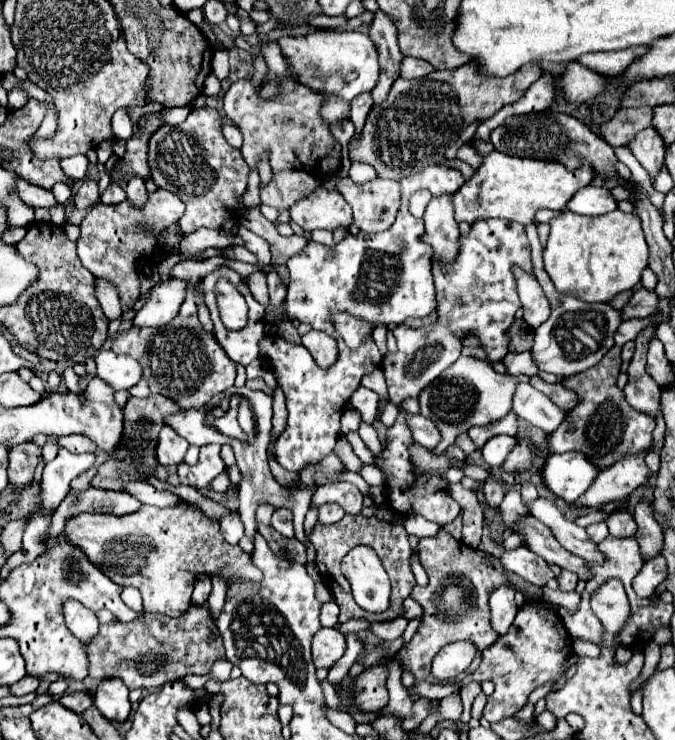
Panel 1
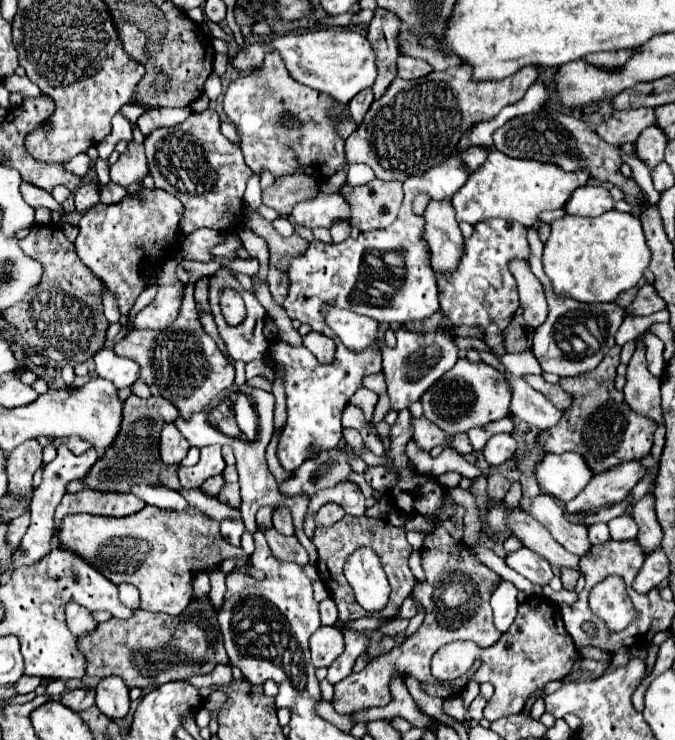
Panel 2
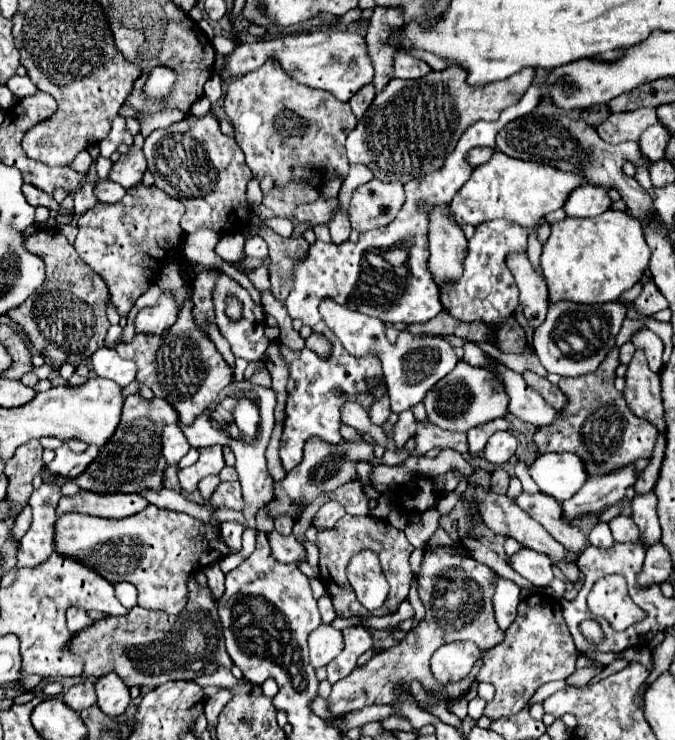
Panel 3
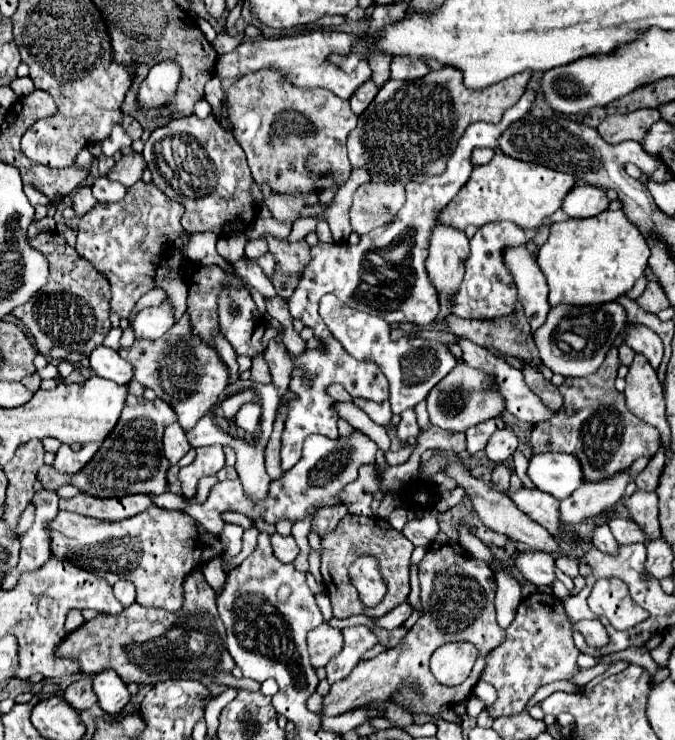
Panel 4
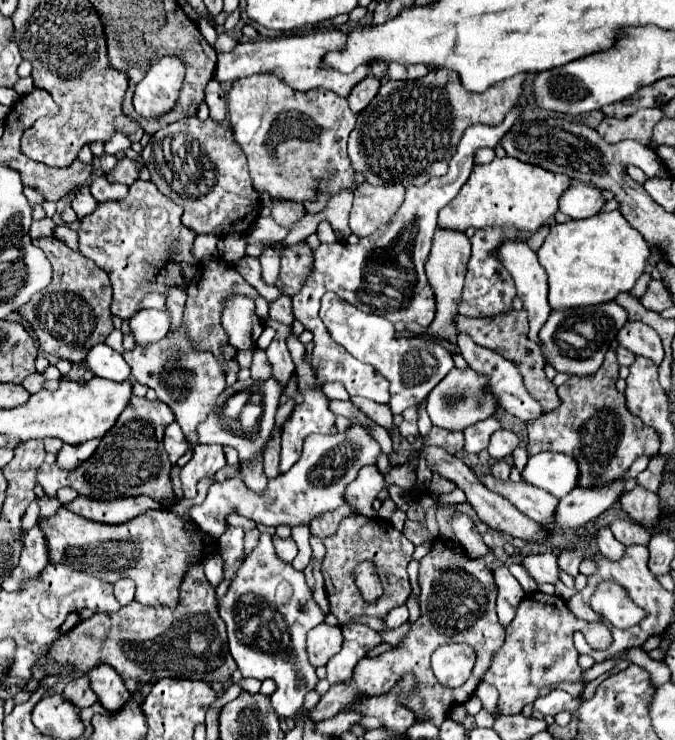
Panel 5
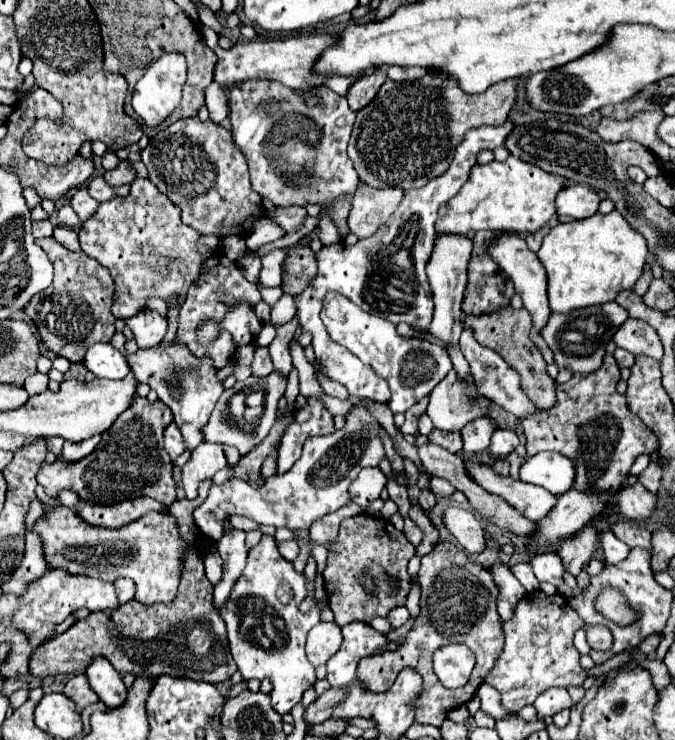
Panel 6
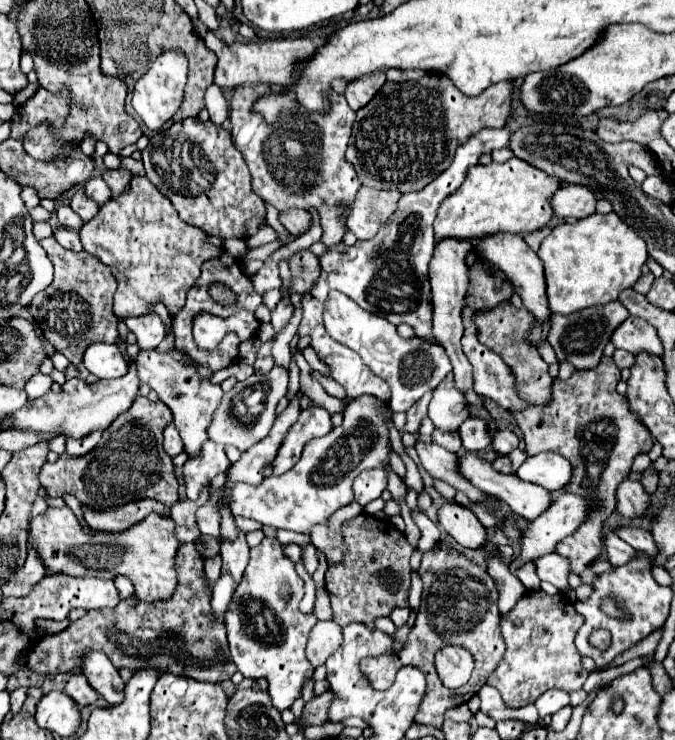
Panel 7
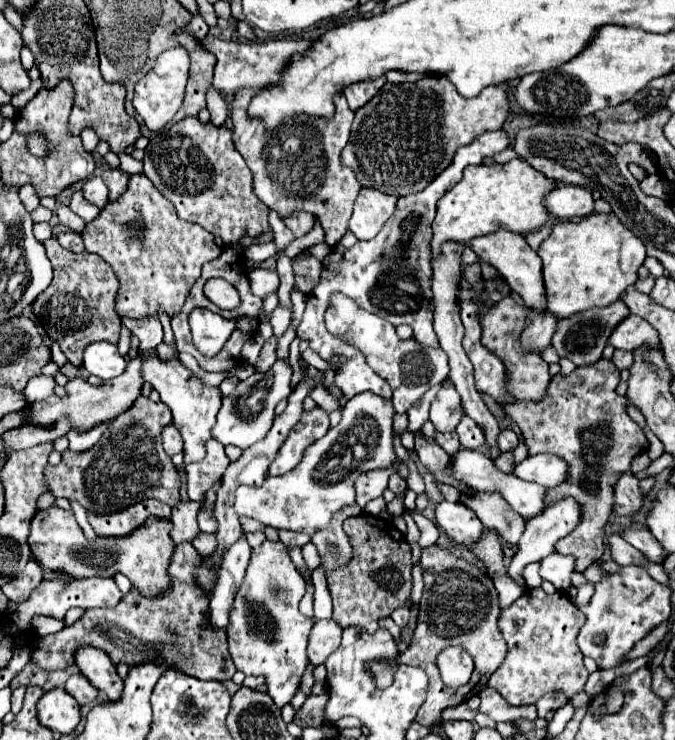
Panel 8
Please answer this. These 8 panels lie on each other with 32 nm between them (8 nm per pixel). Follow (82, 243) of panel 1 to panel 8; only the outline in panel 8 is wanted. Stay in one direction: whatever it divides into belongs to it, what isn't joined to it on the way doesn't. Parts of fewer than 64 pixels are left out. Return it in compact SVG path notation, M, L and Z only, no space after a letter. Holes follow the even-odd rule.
M144 174L130 176L126 194L122 194L114 202L108 202L100 210L100 214L84 226L80 236L84 240L86 252L98 254L104 262L108 262L120 282L120 290L116 294L116 314L120 318L124 318L124 316L126 318L158 316L160 306L172 318L174 314L180 312L190 288L200 278L202 264L206 264L222 254L222 248L218 248L214 244L214 236L204 232L204 228L200 228L198 224L188 224L188 222L180 220L174 204L170 200L166 200Z

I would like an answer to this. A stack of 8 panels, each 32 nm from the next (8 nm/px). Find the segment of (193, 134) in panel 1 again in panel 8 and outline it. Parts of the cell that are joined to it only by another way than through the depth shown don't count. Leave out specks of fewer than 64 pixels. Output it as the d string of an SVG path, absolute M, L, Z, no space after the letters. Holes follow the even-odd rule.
M184 118L170 130L156 134L144 150L144 174L148 180L174 204L178 216L186 222L200 224L214 236L220 236L224 244L240 240L242 236L258 236L268 230L268 206L252 192L252 172L244 164L240 152L232 144L232 132L224 126L202 124L198 118Z

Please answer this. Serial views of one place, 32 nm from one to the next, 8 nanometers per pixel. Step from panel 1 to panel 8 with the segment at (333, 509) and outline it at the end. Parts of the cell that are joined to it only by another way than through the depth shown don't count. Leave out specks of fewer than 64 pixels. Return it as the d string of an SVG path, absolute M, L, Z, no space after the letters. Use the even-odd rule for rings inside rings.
M358 504L342 508L340 512L336 512L336 516L332 516L326 528L320 528L312 534L312 544L316 544L322 566L326 566L328 570L348 564L352 556L352 548L342 530L342 522L350 518L350 514L362 514L362 508Z

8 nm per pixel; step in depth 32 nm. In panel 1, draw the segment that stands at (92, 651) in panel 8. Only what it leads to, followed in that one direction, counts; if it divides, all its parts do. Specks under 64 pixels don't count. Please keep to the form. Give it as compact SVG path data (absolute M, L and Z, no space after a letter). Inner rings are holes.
M102 680L94 694L94 704L112 722L126 722L130 716L128 688L120 680Z

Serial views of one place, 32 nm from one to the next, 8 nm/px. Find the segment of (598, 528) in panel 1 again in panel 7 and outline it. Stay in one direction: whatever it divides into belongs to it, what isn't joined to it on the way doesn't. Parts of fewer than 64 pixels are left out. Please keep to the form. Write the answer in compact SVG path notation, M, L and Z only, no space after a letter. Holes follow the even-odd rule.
M608 532L604 536L604 546L606 546L606 554L608 554L608 562L614 566L626 564L632 558L634 548L628 546L624 540L620 540L614 532Z

